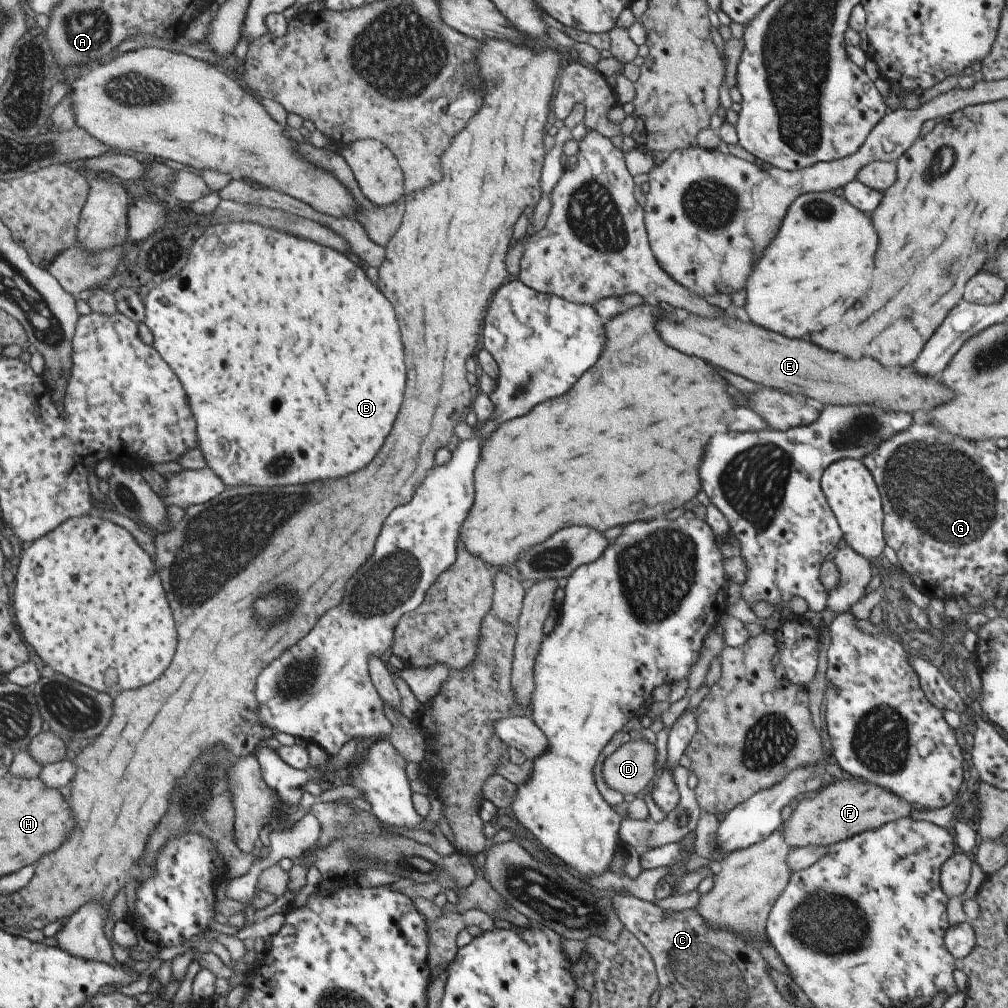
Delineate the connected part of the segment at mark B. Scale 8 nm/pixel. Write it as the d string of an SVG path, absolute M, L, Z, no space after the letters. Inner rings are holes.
M250 221L208 225L204 234L194 242L188 262L184 262L180 275L158 283L144 297L144 324L154 336L153 347L182 382L196 421L198 449L202 452L208 468L221 478L226 487L287 487L326 478L336 480L354 474L366 468L378 454L386 436L392 430L392 422L402 404L406 366L392 304L378 292L366 272L346 254L313 240L298 237L300 236Z

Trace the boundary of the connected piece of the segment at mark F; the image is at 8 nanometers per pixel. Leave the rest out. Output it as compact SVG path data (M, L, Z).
M857 778L833 779L824 784L816 796L800 800L794 806L792 816L780 827L784 830L786 844L794 849L806 846L827 847L861 832L878 830L900 818L908 818L914 810L910 802L902 800L890 790L884 790L882 786L860 782Z

